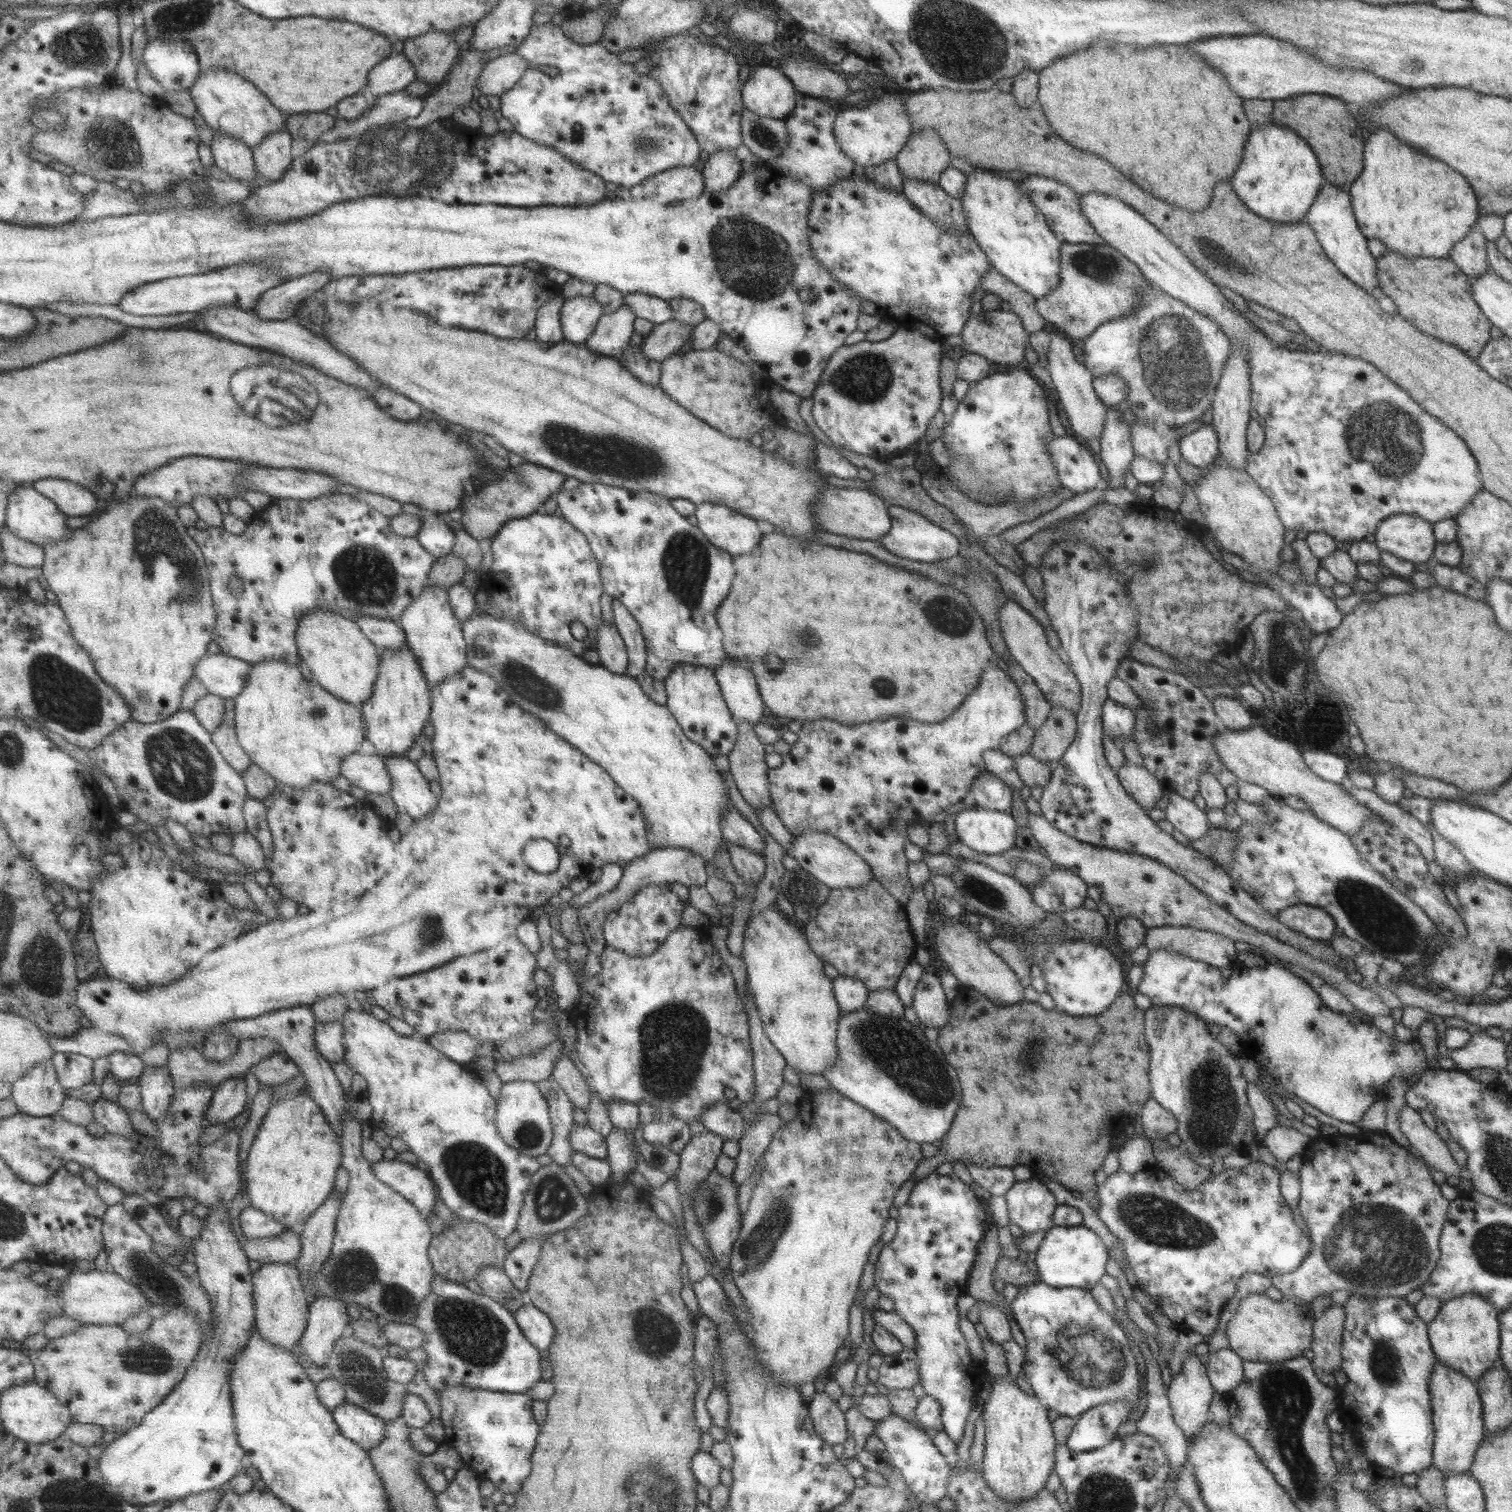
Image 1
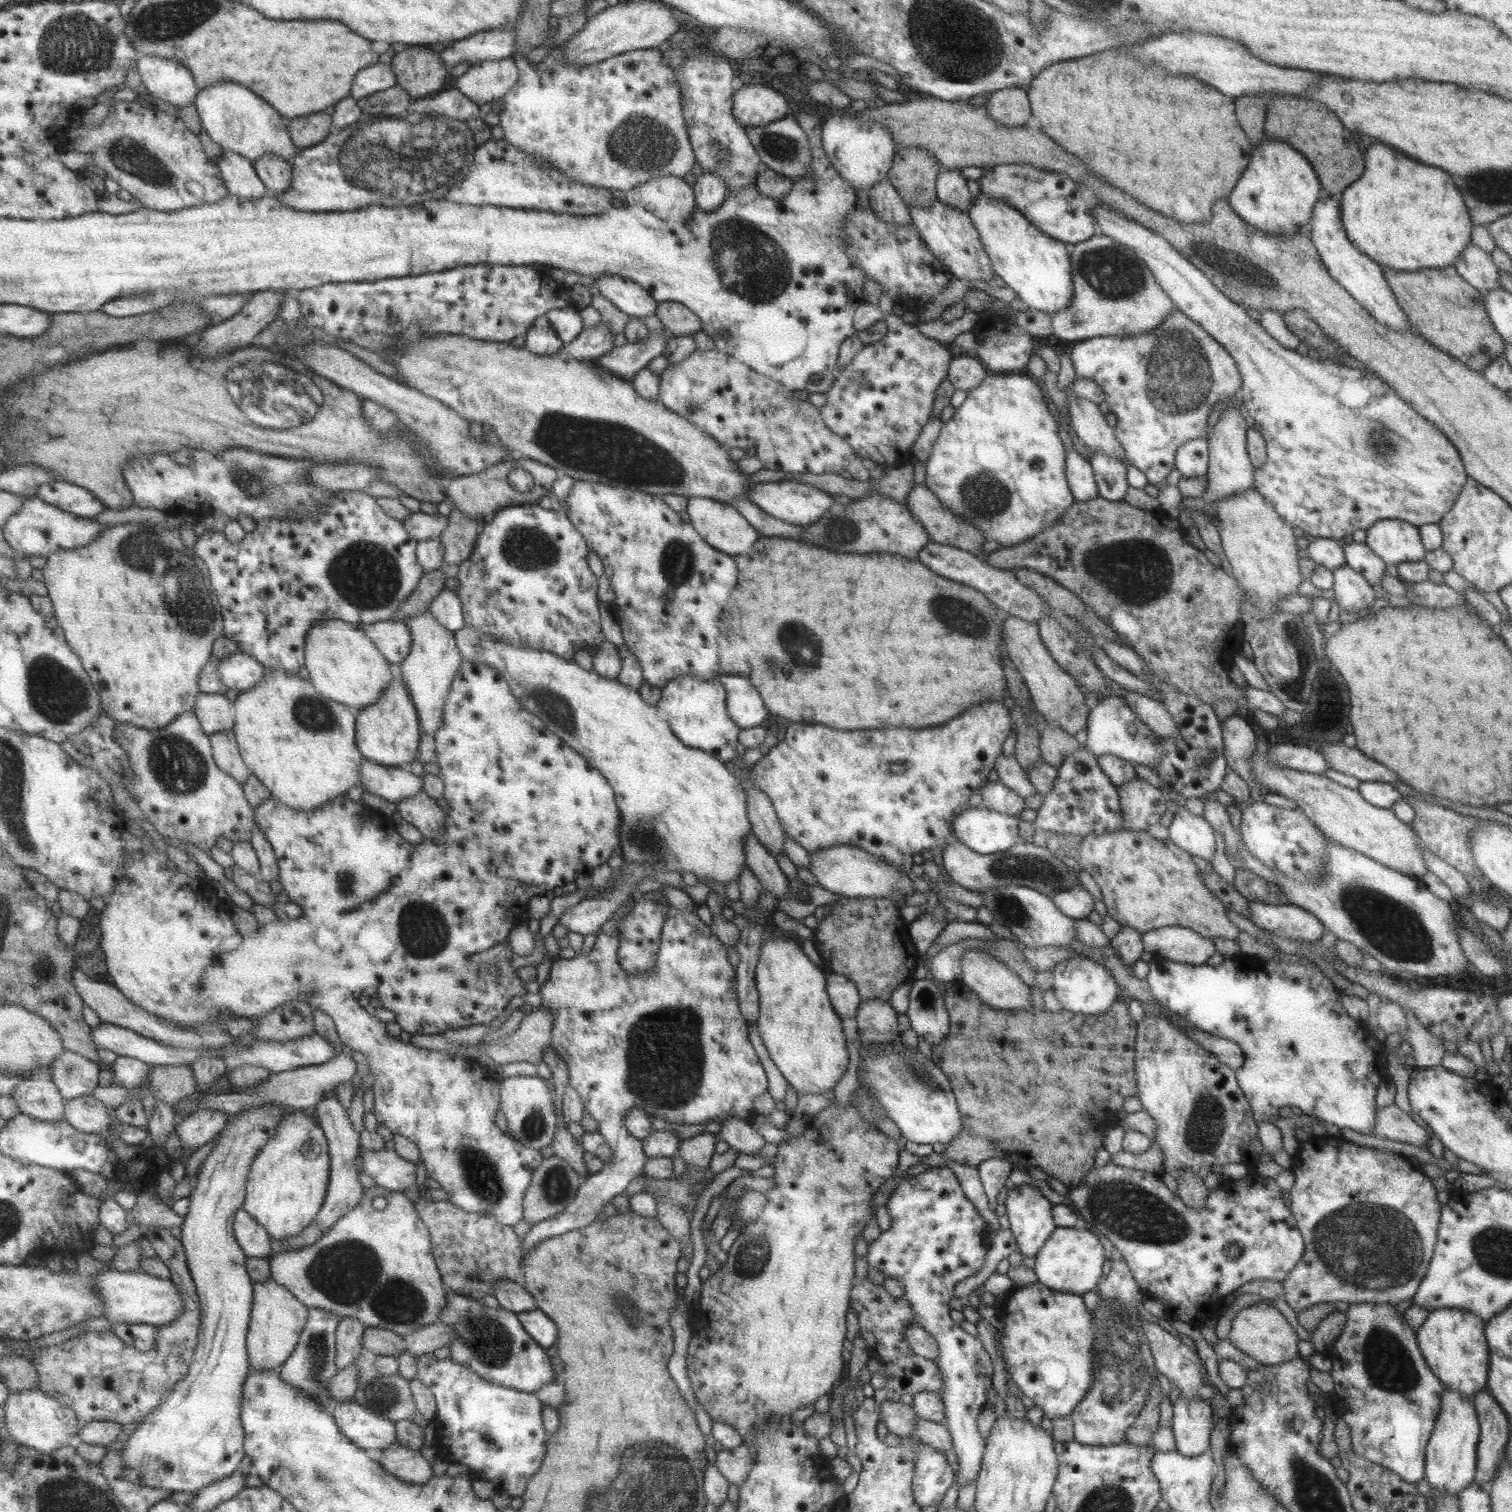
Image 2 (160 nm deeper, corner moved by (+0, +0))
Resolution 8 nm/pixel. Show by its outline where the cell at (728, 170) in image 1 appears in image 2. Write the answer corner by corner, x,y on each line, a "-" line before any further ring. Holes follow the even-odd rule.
698,172
692,186
695,196
695,209
703,213
713,213
725,200
728,190
725,183
712,172

